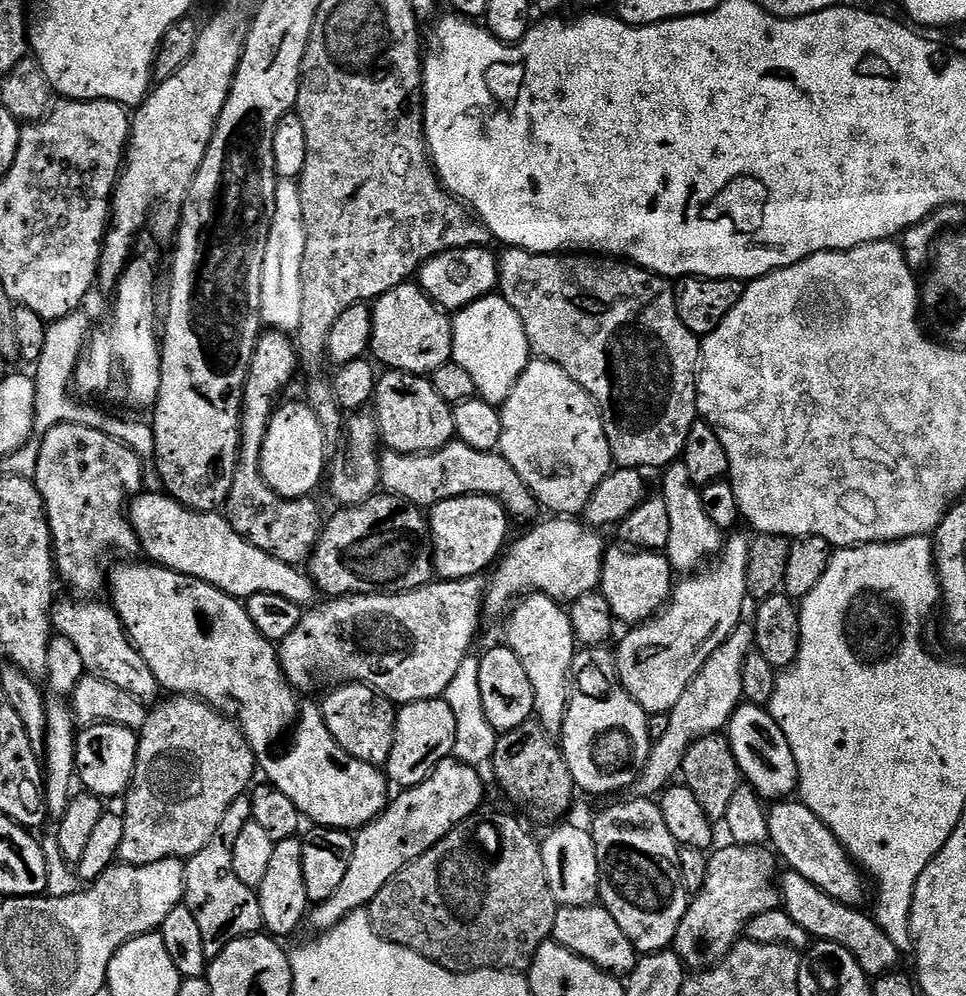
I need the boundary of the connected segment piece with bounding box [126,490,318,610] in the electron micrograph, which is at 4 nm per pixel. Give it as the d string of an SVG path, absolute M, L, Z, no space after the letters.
M144 490L131 497L126 515L140 539L143 555L148 555L145 557L161 568L198 578L228 596L282 594L282 598L294 602L301 610L317 603L318 589L307 571L266 554L266 550L258 550L258 546L242 538L242 534L230 526L227 515L219 511L196 512L163 491Z

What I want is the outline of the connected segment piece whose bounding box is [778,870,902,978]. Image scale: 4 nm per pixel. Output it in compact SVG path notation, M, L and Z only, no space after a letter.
M791 870L785 873L778 880L782 907L790 914L790 918L794 918L794 922L798 922L798 926L802 926L802 930L808 932L809 937L829 940L850 950L850 954L854 954L854 962L858 962L858 966L862 966L862 970L870 978L883 976L899 965L896 963L902 960L902 953L898 946L894 946L894 942L886 938L876 919L869 913L867 916L860 908L851 908L830 898L830 894L818 890L818 886L814 886L810 878L802 878L802 874Z

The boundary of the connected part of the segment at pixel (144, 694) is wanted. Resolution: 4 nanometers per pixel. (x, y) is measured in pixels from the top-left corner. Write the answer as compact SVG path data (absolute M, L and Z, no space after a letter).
M92 598L72 599L76 600L57 599L53 603L52 627L59 635L74 642L82 657L85 673L124 688L126 694L143 700L145 705L155 705L162 692L158 678L154 678L154 670L146 666L146 658L142 658L142 654L132 644L116 609L107 603L95 604L97 601Z

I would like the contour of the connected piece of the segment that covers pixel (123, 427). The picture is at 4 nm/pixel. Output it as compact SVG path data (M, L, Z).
M84 310L72 312L66 318L53 321L48 327L42 357L36 362L32 374L35 382L35 430L33 435L44 437L54 426L71 421L73 424L100 430L116 441L125 441L128 432L126 421L90 405L92 404L90 402L79 405L72 398L71 390L77 362L82 359L87 340L92 332L90 318L86 313L87 311Z

